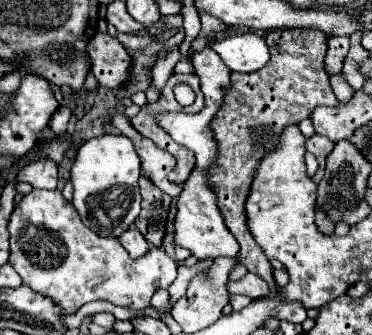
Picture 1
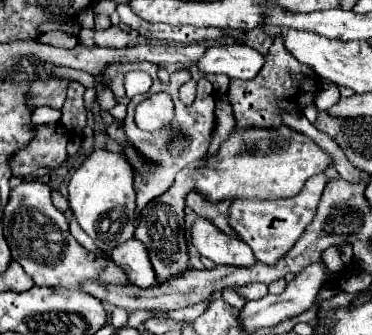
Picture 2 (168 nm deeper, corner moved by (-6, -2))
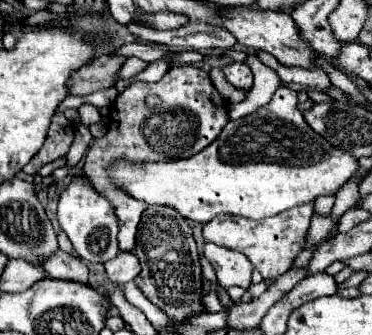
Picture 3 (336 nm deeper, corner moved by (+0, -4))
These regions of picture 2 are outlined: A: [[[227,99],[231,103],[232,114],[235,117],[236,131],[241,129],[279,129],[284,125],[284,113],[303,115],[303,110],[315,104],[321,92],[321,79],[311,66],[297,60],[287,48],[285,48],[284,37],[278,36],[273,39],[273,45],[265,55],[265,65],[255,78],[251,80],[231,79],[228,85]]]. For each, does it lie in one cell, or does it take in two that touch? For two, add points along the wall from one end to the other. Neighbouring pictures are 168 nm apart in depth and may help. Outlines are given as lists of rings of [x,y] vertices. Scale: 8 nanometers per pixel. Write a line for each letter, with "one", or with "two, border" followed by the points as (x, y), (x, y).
A: one

